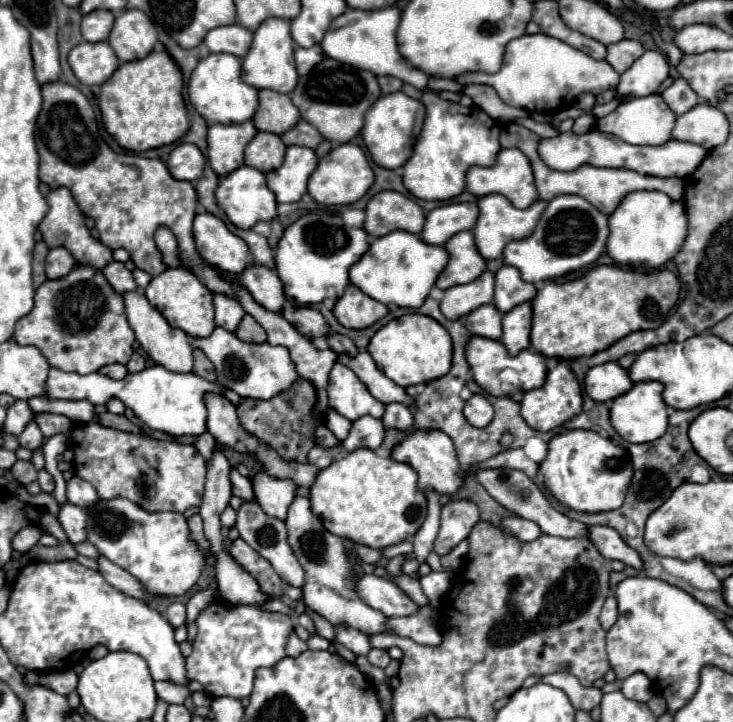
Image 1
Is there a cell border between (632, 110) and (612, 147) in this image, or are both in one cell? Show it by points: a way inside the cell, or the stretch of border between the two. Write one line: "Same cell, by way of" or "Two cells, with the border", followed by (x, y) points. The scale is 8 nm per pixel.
Two cells, with the border (595, 127), (600, 132), (614, 135), (624, 140), (624, 142), (633, 145), (659, 146), (671, 139)

